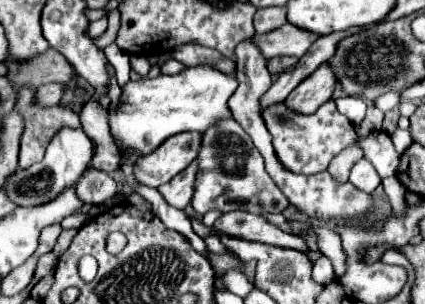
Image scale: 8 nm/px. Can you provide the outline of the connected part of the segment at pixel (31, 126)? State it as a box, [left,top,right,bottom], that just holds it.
[16,87,78,169]

